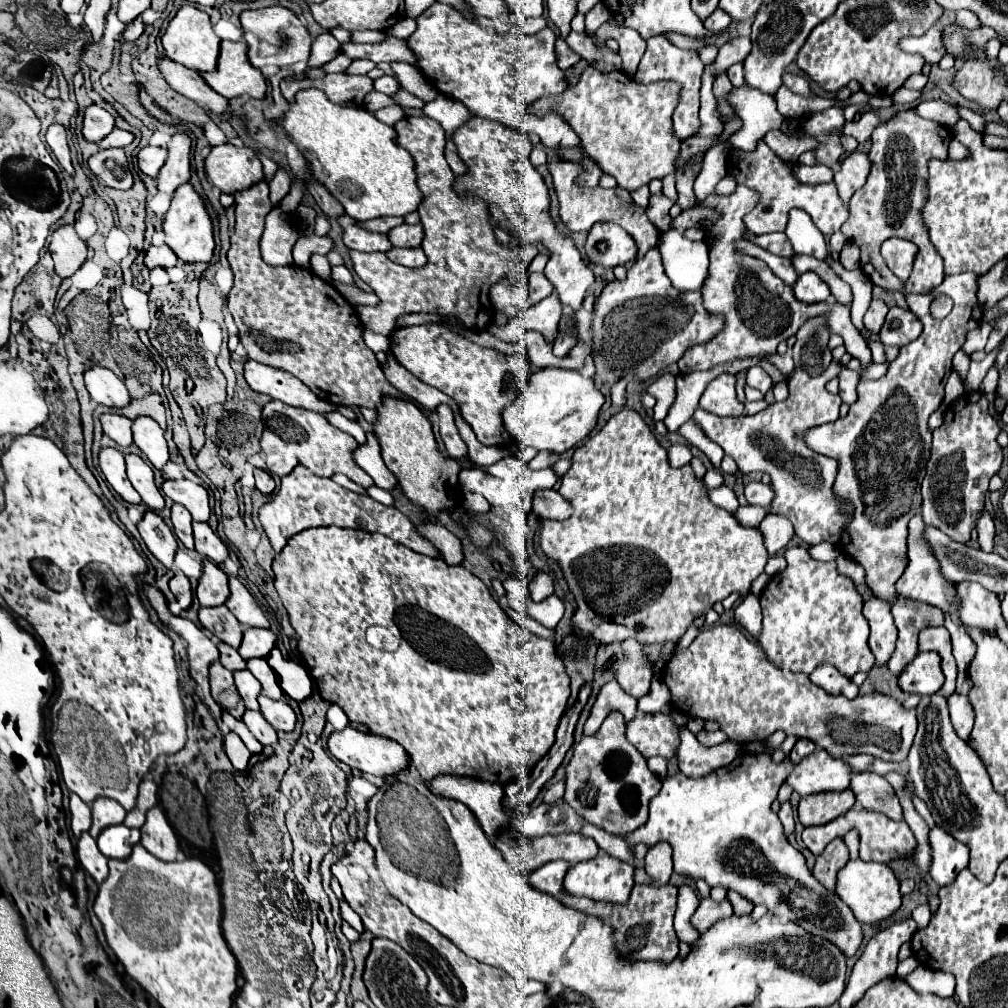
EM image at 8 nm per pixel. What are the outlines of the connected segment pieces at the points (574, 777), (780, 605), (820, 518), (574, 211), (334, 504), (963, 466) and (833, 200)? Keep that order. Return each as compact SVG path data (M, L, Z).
M613 711L607 715L597 735L583 737L573 747L573 759L567 765L565 801L577 809L585 821L611 835L625 837L647 823L649 801L659 793L661 785L661 779L647 769L647 759L627 741L623 715Z
M789 547L785 551L787 569L771 577L761 593L763 631L759 643L767 659L793 673L813 673L819 665L829 663L845 677L857 671L869 671L875 657L867 645L869 625L861 613L863 597L855 589L851 577L837 571L837 563L811 559L805 547Z
M833 359L829 367L817 377L805 373L803 369L795 369L787 377L789 397L783 403L769 405L757 415L717 417L703 409L697 409L693 415L705 435L735 459L739 471L761 471L771 475L775 493L771 511L785 515L795 525L795 535L801 537L807 545L817 545L821 541L837 543L843 525L851 521L851 505L839 507L839 501L833 495L837 461L815 453L803 441L803 433L807 429L835 421L839 417L839 407L843 401L839 395L833 395L825 389L825 385L839 375L839 369L841 363L837 359Z
M551 161L549 163L549 173L553 177L553 189L557 193L559 199L559 217L563 221L563 225L569 231L589 231L595 223L599 221L613 221L617 225L621 225L637 243L639 247L639 257L643 257L649 249L653 249L659 241L659 231L657 227L651 223L649 217L645 215L643 207L637 207L629 195L629 191L617 187L617 189L581 189L575 183L575 177L579 175L579 165L571 163L571 161Z
M295 467L289 475L285 475L281 479L279 491L273 495L271 501L267 501L259 509L259 521L265 529L265 533L269 535L269 541L277 553L299 531L305 531L311 527L337 525L337 527L349 527L349 529L363 529L369 533L383 533L383 535L391 537L393 541L397 541L421 555L439 559L439 551L433 547L433 543L427 541L399 509L385 507L379 501L371 499L367 493L357 495L349 489L343 489L341 485L333 483L331 479L315 477L309 469L303 469L303 467Z
M981 391L965 393L953 401L945 411L943 425L933 431L931 457L921 483L923 521L959 543L967 543L971 539L975 521L985 507L989 479L1001 469L1003 451L997 443L999 433L1001 427L991 417L989 401Z
M763 139L757 143L755 151L751 151L751 153L743 153L741 149L729 149L727 175L735 177L737 185L747 185L747 187L753 187L761 193L759 205L743 217L745 227L755 235L785 231L787 217L789 217L791 209L803 209L813 219L813 223L819 227L819 231L827 237L833 235L835 231L839 231L841 225L847 221L847 215L849 215L847 207L839 199L837 187L833 183L803 185L791 173L791 167L783 159L779 159Z

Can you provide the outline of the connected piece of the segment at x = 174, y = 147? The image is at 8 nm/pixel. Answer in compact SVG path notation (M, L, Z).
M175 133L169 141L169 157L159 171L159 191L173 193L179 185L189 181L191 173L191 137L187 133Z

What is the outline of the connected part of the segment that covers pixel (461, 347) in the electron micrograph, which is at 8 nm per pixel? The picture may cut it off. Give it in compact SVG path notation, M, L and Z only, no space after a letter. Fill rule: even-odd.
M443 325L399 327L389 335L395 359L427 385L447 393L457 405L463 421L473 429L483 445L507 447L511 437L503 427L501 413L527 387L531 363L519 355L503 355L497 349L479 347L477 343L453 333Z

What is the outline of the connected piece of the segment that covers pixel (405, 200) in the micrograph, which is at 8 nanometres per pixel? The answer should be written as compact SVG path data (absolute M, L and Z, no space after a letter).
M305 89L297 93L297 101L291 103L291 109L281 123L287 129L289 137L303 151L307 161L307 175L313 173L317 181L327 185L329 191L341 201L345 213L351 215L353 219L365 221L365 219L387 217L387 215L405 217L407 213L417 211L417 207L421 205L423 193L417 185L415 161L411 161L411 155L395 141L397 139L395 129L377 121L367 109L339 107L331 103L323 91Z

